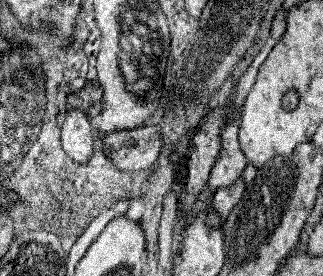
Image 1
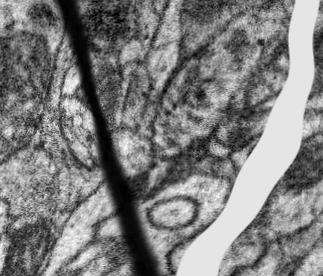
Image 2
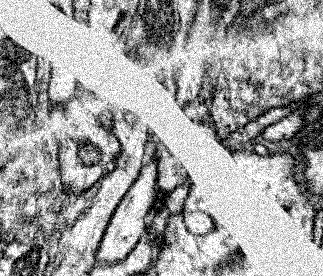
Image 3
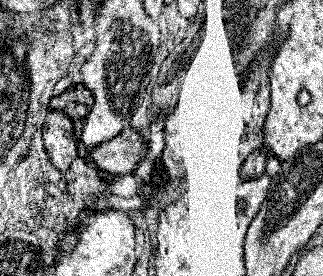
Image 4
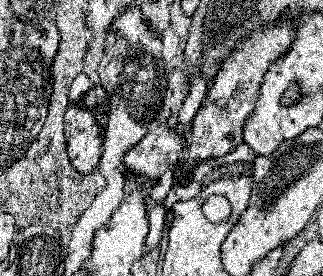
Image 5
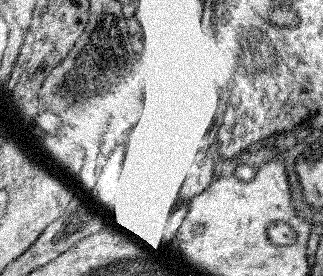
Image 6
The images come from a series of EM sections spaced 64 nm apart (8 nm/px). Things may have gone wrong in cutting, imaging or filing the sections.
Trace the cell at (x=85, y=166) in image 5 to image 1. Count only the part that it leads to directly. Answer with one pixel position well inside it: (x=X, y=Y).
(x=77, y=136)

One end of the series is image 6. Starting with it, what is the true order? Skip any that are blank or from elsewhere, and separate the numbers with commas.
6, 3, 2, 5, 4, 1

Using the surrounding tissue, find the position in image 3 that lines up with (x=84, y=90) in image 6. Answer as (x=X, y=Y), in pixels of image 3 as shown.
(x=143, y=51)

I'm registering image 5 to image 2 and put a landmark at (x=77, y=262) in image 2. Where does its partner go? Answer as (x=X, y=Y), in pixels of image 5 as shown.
(x=86, y=275)

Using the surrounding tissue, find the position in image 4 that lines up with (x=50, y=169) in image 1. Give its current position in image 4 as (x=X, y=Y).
(x=30, y=171)

